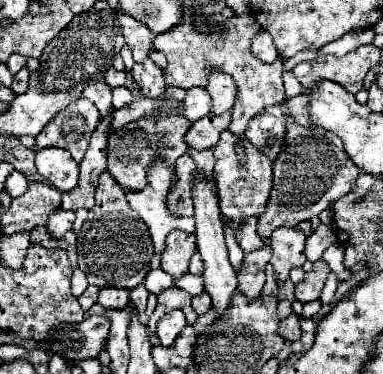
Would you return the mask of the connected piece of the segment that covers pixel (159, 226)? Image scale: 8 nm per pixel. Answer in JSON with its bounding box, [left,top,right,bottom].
[127,158,195,268]

